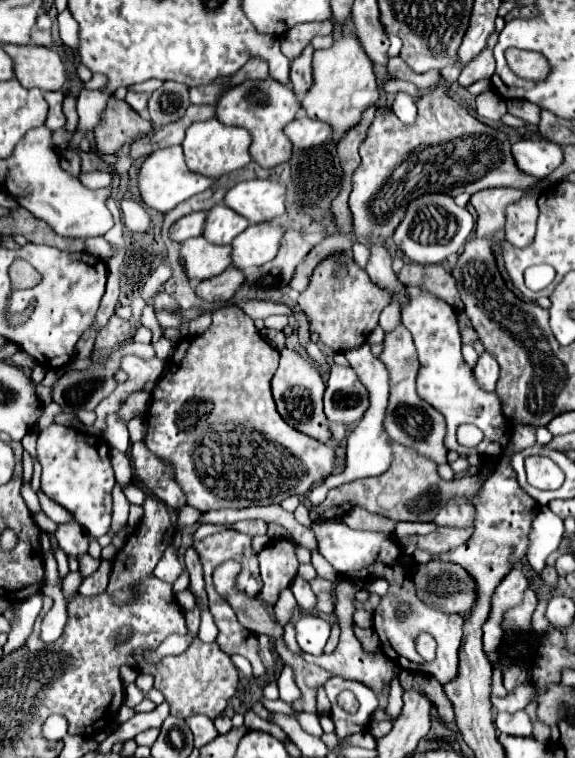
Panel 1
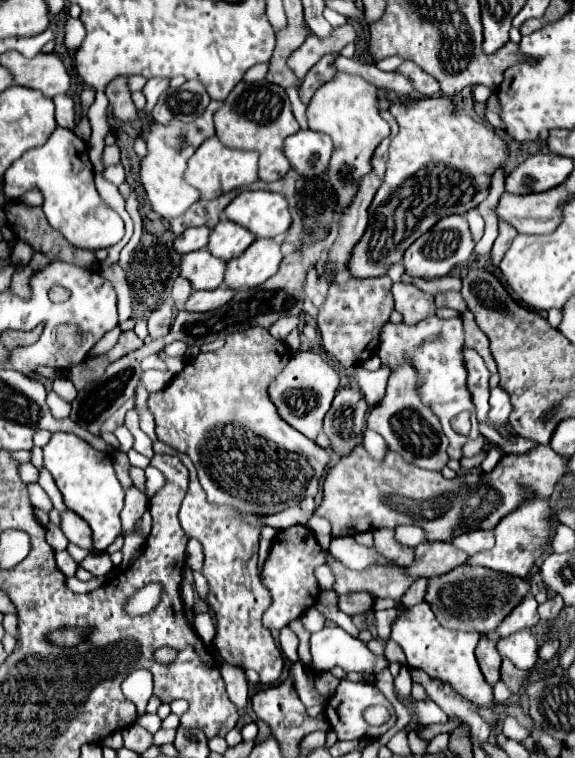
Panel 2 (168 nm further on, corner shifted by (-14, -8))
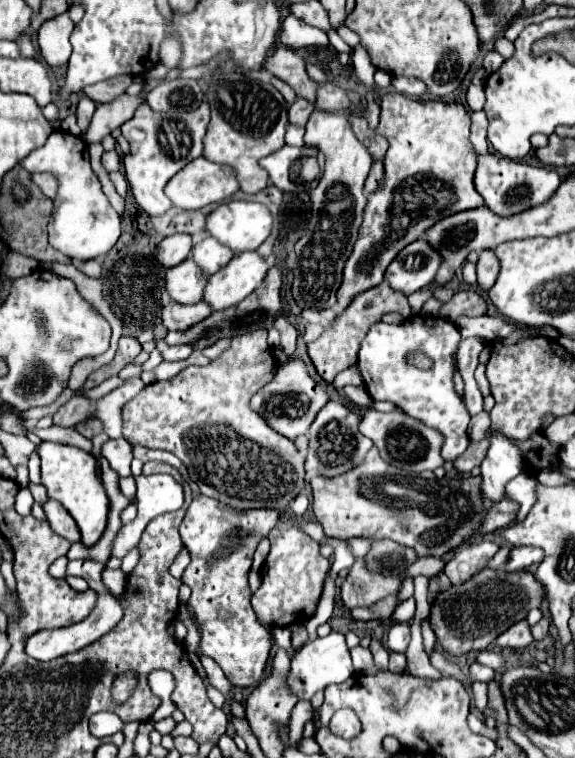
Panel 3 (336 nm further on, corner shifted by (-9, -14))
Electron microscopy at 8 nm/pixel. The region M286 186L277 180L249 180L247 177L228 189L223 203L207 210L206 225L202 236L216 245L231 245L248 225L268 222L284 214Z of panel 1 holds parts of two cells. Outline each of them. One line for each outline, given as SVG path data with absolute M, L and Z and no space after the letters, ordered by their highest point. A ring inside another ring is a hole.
M247 177L228 189L223 200L229 208L250 221L268 222L284 214L286 186L277 180L249 180Z
M221 203L207 210L206 225L202 236L216 245L231 245L250 221L234 212L227 204Z

